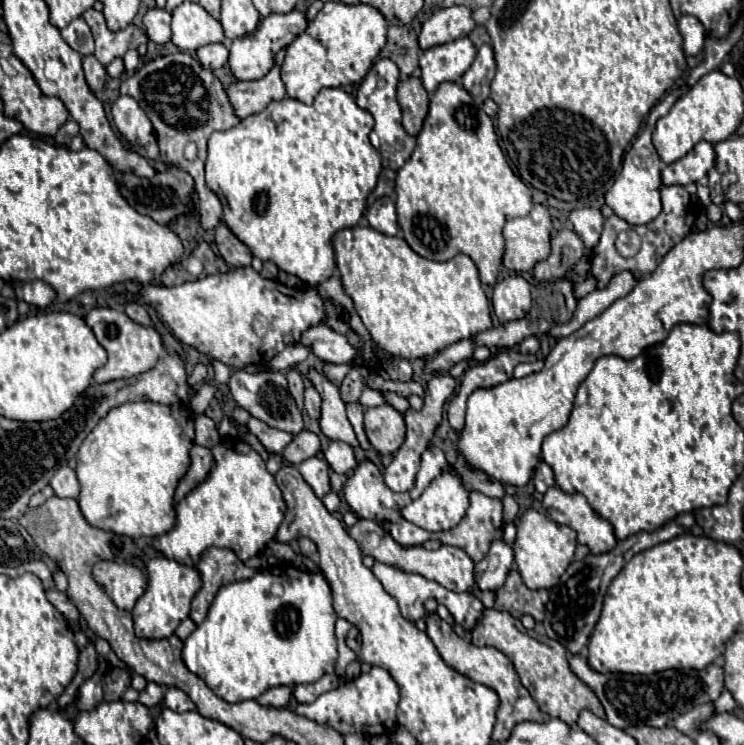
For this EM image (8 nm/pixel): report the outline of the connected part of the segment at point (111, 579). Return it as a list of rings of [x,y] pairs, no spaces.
[[[113,560],[98,561],[94,565],[94,581],[106,591],[118,609],[132,611],[136,599],[144,593],[146,579],[132,563]]]

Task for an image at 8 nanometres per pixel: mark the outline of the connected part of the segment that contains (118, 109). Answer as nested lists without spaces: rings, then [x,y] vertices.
[[[120,95],[112,103],[112,121],[120,137],[132,147],[146,147],[150,141],[154,141],[150,119],[130,95]]]

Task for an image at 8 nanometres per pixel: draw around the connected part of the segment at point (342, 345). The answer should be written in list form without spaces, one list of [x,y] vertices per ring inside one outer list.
[[[316,325],[304,331],[300,343],[310,345],[312,353],[316,353],[322,361],[348,365],[358,361],[358,349],[348,341],[348,337],[336,333],[328,325]]]

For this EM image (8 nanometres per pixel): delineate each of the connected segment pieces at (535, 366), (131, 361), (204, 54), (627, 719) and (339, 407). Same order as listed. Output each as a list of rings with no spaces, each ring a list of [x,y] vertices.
[[[540,359],[534,361],[534,363],[520,363],[520,365],[514,369],[514,377],[516,377],[516,379],[526,377],[526,375],[530,375],[530,373],[534,373],[534,371],[540,371],[542,365],[544,365],[544,363],[542,363]]]
[[[110,307],[92,309],[86,317],[88,327],[94,331],[98,343],[106,349],[108,361],[94,373],[96,383],[106,383],[112,379],[126,379],[138,373],[144,373],[156,365],[156,359],[160,357],[164,345],[160,339],[160,333],[154,327],[144,327],[134,323],[124,311],[116,311]]]
[[[210,43],[210,45],[204,45],[200,47],[198,51],[198,61],[202,63],[202,67],[206,69],[220,69],[228,63],[228,45],[226,43]]]
[[[572,655],[568,661],[572,671],[598,695],[600,703],[606,709],[606,721],[618,729],[626,729],[630,725],[650,725],[660,729],[678,715],[692,711],[696,705],[716,701],[724,691],[724,669],[714,663],[700,671],[686,669],[686,671],[662,671],[654,675],[620,675],[620,673],[600,675],[598,671],[592,671],[588,667],[586,657],[582,655]]]
[[[310,371],[308,377],[314,383],[314,387],[318,389],[318,393],[322,395],[322,417],[320,417],[322,433],[328,439],[344,441],[350,447],[360,447],[356,433],[354,433],[354,429],[346,417],[344,401],[340,399],[338,387],[332,385],[328,379],[324,379],[318,371]]]

